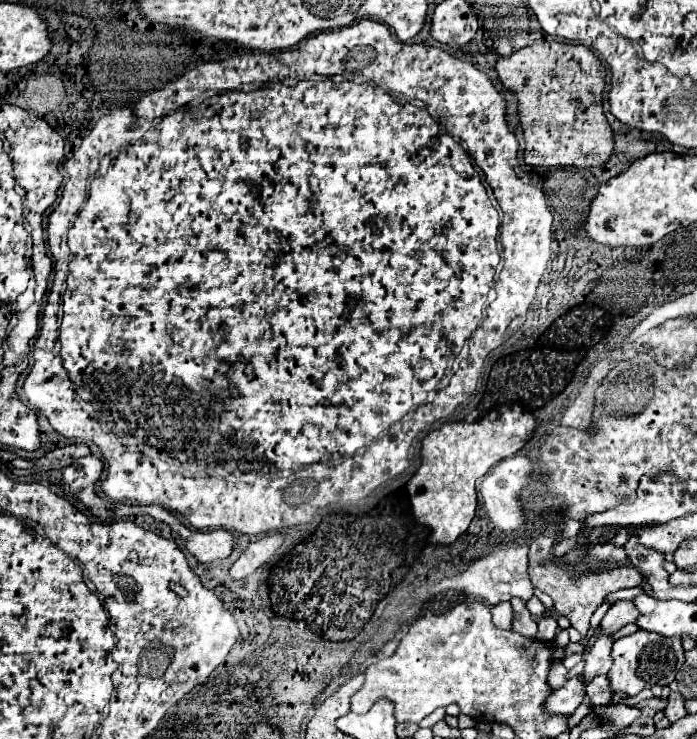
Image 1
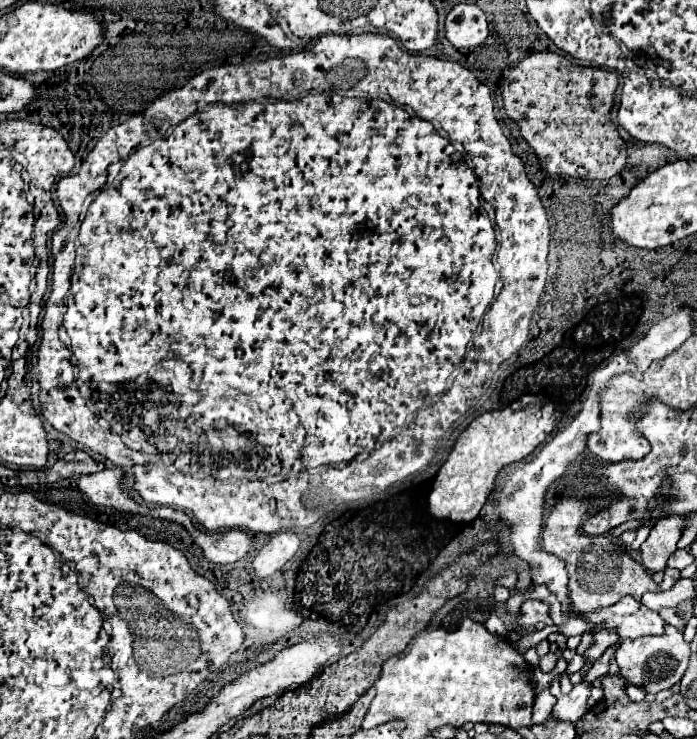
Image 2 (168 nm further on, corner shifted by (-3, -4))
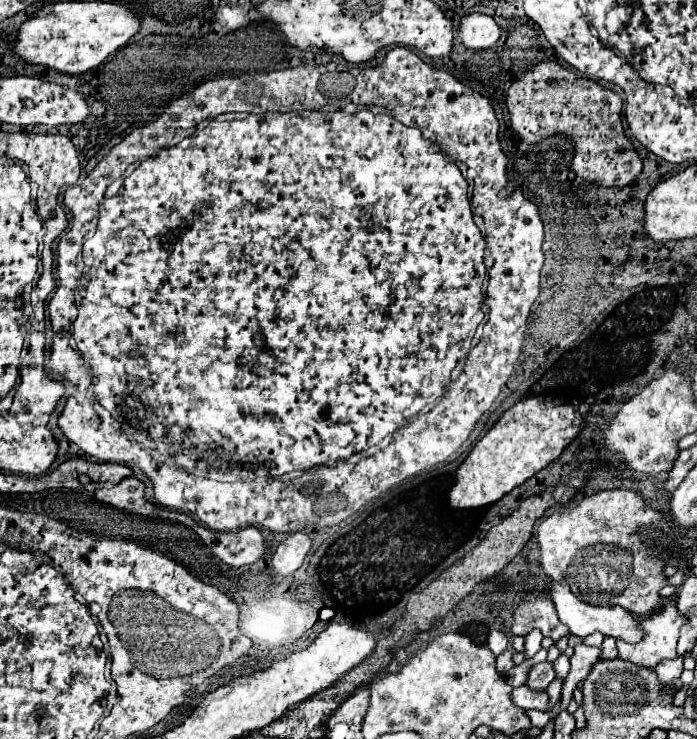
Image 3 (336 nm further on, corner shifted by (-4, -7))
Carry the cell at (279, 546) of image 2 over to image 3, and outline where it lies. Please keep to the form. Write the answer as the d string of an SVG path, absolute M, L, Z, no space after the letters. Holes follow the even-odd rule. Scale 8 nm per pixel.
M295 532L283 544L277 546L271 558L271 566L277 574L291 576L295 570L301 568L309 550L311 550L311 538L303 532Z

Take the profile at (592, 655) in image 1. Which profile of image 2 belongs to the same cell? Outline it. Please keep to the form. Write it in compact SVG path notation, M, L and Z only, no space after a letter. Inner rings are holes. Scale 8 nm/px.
M554 677L552 683L550 683L550 691L554 697L558 697L556 705L554 705L554 711L552 715L556 719L562 719L562 721L572 721L576 723L586 711L588 711L588 697L590 697L590 691L592 691L592 685L582 681L578 685L572 687L572 691L567 695L562 695L559 683L559 677Z

